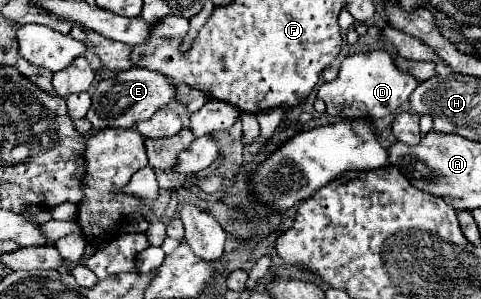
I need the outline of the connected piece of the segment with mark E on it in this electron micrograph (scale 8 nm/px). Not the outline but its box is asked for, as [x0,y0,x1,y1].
[86,67,178,129]

